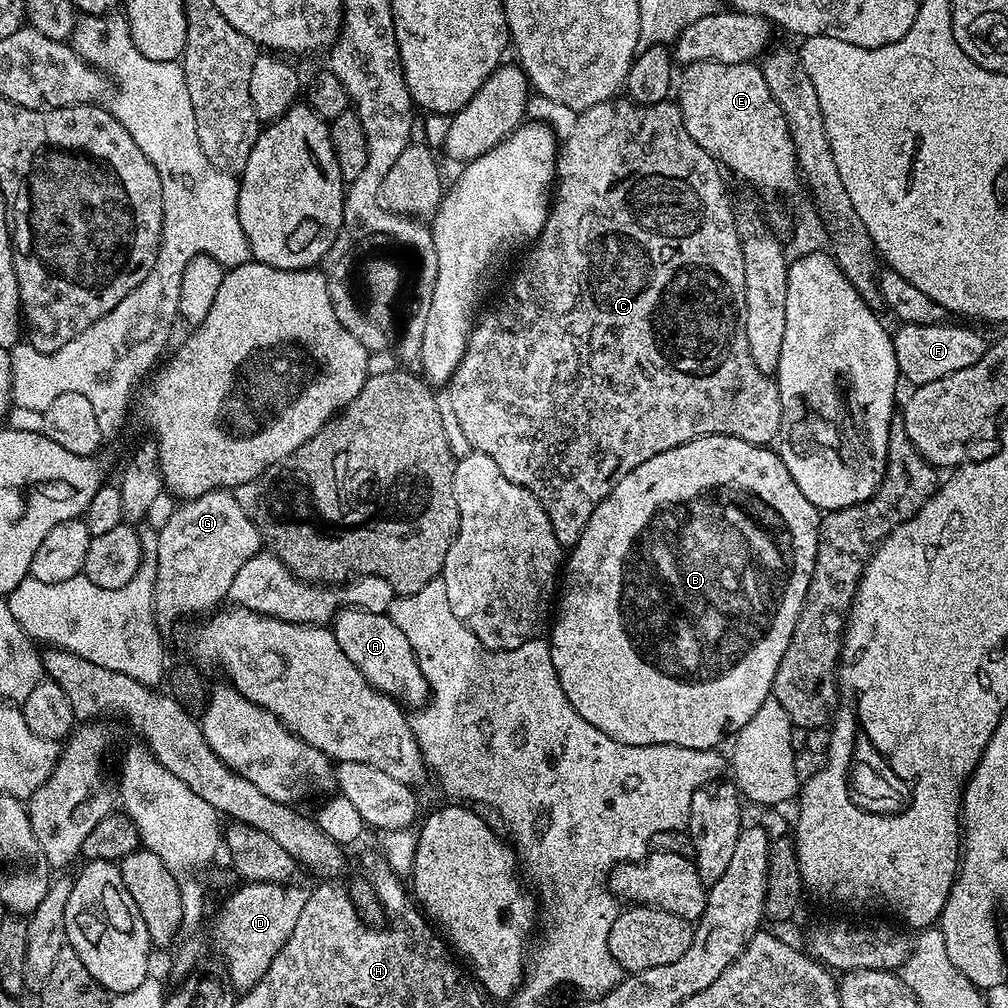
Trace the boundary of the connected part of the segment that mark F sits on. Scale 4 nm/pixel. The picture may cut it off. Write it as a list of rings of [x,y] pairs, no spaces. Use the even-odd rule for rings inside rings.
[[[945,322],[942,324],[905,324],[895,329],[892,341],[894,354],[898,358],[901,377],[915,386],[934,382],[938,378],[946,378],[946,374],[954,374],[954,370],[966,370],[966,366],[974,366],[978,358],[982,358],[986,347],[986,339],[980,332],[972,328],[963,328],[960,324]]]

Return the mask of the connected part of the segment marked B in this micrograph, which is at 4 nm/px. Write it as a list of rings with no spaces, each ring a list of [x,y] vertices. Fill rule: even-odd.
[[[700,436],[674,450],[654,454],[654,458],[630,470],[630,474],[626,474],[626,478],[622,478],[596,507],[594,514],[590,514],[590,522],[586,522],[582,534],[571,545],[572,557],[566,560],[568,589],[559,593],[558,607],[551,621],[550,643],[558,682],[570,706],[574,706],[590,726],[598,726],[602,734],[626,746],[677,744],[687,748],[719,749],[724,736],[735,737],[742,726],[758,714],[758,706],[772,696],[778,662],[782,662],[782,654],[786,654],[786,646],[790,646],[794,622],[798,622],[814,574],[821,515],[821,509],[816,508],[814,502],[798,490],[798,482],[790,478],[790,470],[786,470],[779,451],[763,444],[742,442],[742,438]]]

